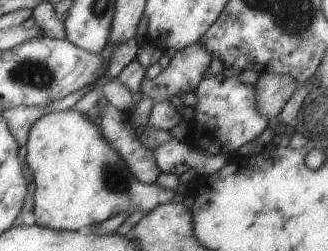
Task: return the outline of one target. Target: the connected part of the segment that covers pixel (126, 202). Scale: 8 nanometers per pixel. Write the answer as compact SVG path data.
M67 109L64 111L44 114L33 124L27 141L27 164L33 170L36 182L34 200L34 215L39 226L53 230L87 231L96 224L110 220L127 210L152 211L155 206L169 203L181 190L163 188L155 182L143 184L139 182L119 152L105 140L101 129L95 126L85 113Z

